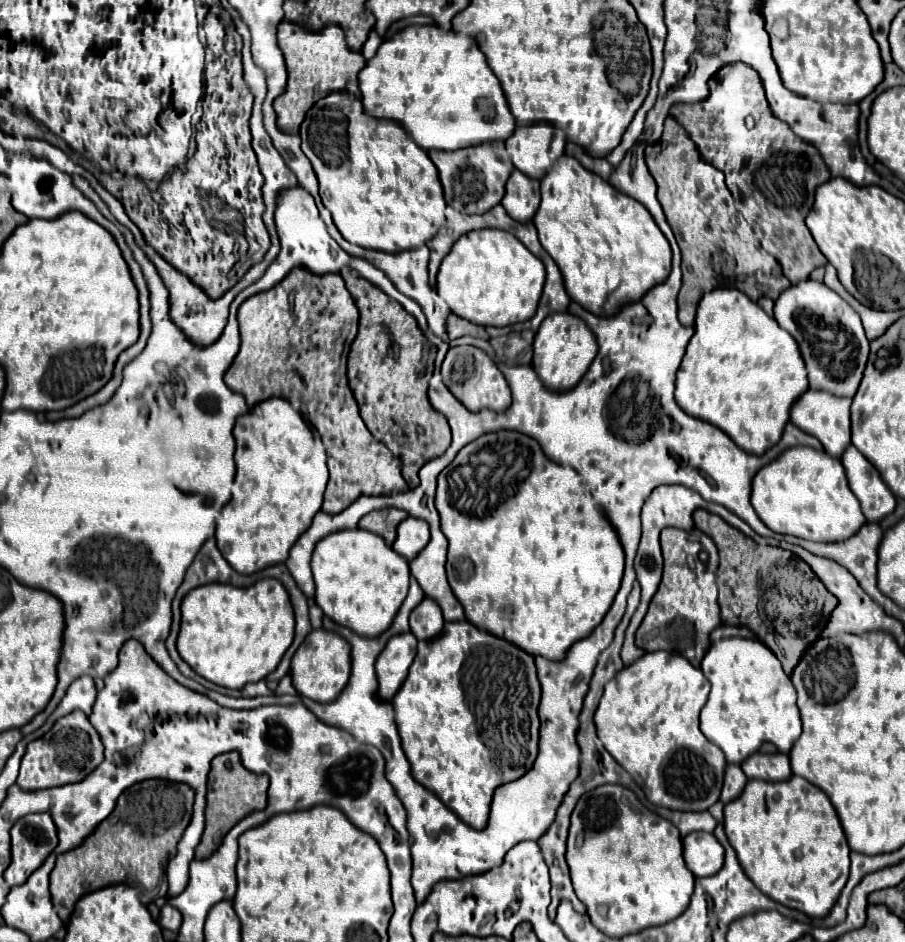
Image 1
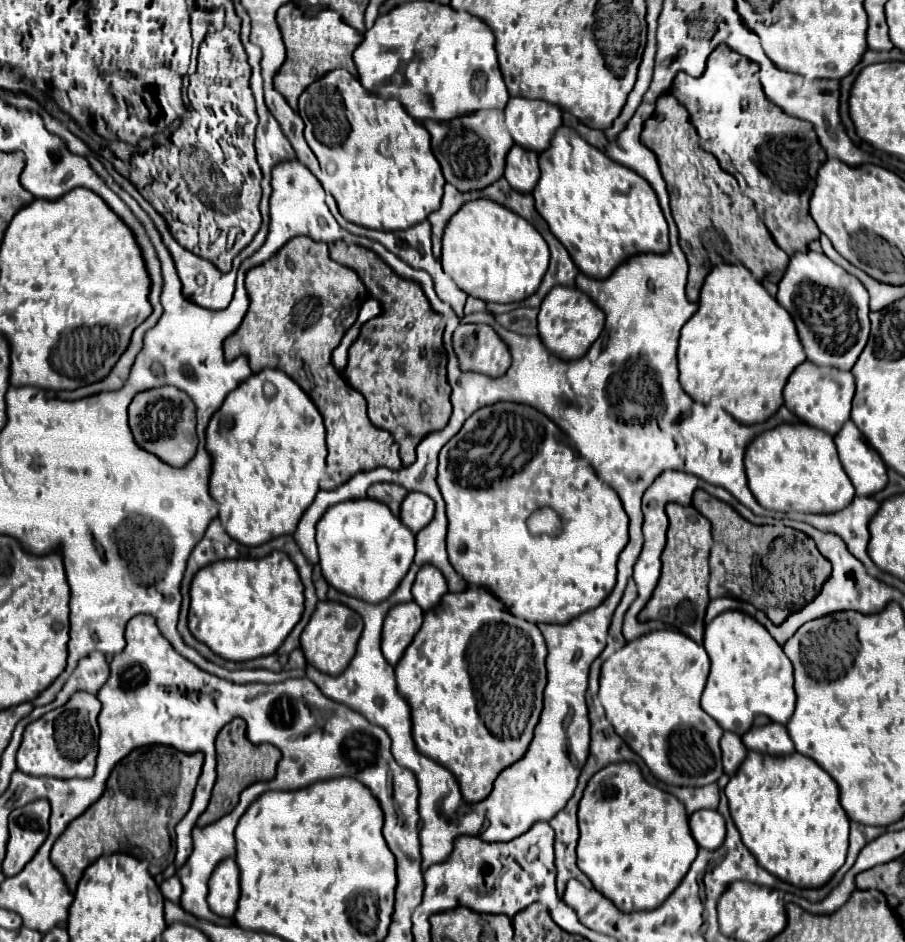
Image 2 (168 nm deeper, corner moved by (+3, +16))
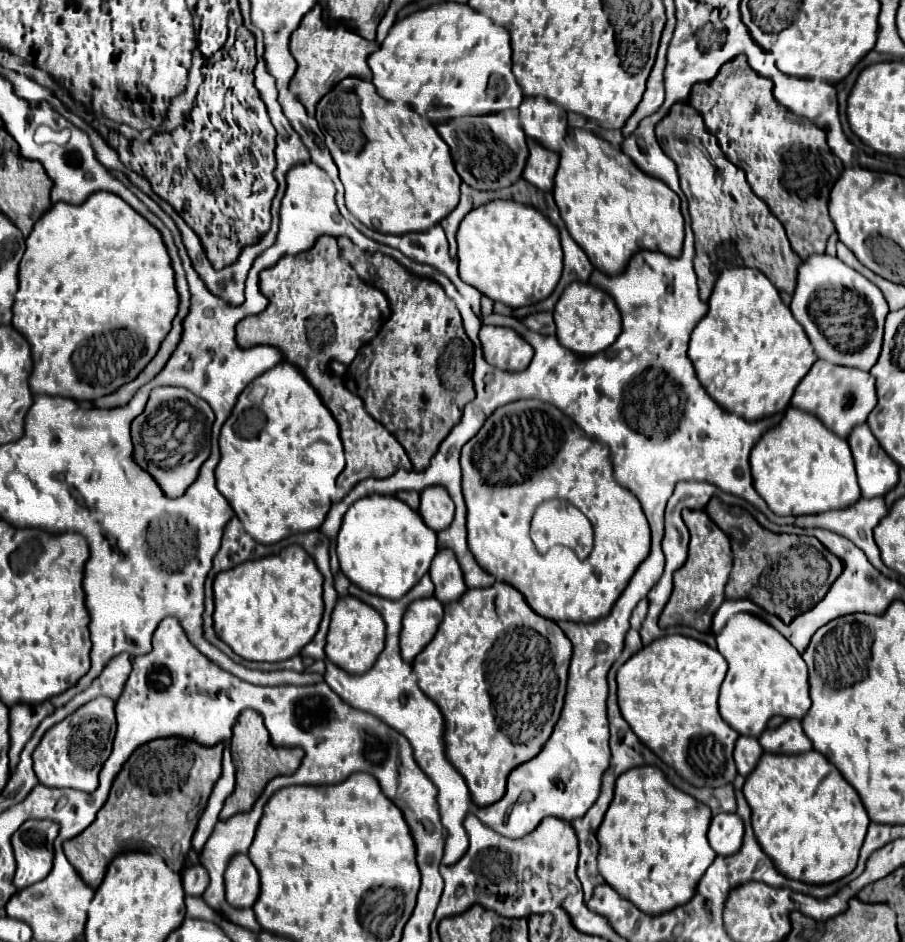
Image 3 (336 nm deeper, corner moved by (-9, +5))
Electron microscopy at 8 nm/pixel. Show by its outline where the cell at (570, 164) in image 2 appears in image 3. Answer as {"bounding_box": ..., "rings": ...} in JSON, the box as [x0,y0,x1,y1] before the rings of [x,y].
{"bounding_box":[553,129,685,275],"rings":[[[569,129],[561,143],[561,163],[555,175],[553,187],[555,203],[561,217],[577,241],[577,245],[589,255],[591,263],[607,275],[617,275],[625,269],[625,263],[641,251],[661,251],[669,257],[681,255],[685,237],[685,219],[681,215],[681,199],[663,181],[643,173],[621,149],[615,149],[609,141],[597,137],[587,129]]]}

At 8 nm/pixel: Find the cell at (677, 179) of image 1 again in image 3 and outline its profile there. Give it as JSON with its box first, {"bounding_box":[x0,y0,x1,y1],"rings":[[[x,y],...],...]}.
{"bounding_box":[655,103,801,301],"rings":[[[675,103],[671,113],[657,123],[655,133],[663,151],[677,163],[681,189],[689,199],[695,233],[695,273],[701,301],[709,299],[717,281],[717,271],[713,267],[757,267],[779,291],[793,295],[801,259],[791,249],[783,225],[769,211],[767,203],[751,191],[745,171],[723,155],[717,139],[707,131],[703,117],[689,103]]]}

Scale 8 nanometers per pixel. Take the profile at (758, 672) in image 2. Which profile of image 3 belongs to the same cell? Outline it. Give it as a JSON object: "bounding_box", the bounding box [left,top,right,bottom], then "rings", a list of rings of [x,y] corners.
{"bounding_box":[717,613,811,737],"rings":[[[739,613],[729,619],[717,635],[717,649],[729,663],[729,671],[721,685],[719,711],[721,717],[741,735],[759,737],[773,715],[803,719],[811,707],[807,665],[801,653],[769,623],[751,615]]]}

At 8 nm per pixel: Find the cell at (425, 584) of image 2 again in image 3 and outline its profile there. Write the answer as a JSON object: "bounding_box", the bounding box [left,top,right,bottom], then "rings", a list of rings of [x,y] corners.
{"bounding_box":[429,547,467,603],"rings":[[[447,547],[437,551],[429,573],[435,583],[435,597],[441,599],[441,603],[451,603],[453,599],[459,599],[467,591],[459,561],[455,553]]]}

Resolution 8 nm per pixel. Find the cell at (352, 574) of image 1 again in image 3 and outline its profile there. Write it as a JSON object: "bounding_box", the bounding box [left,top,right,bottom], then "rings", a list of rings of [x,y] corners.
{"bounding_box":[337,495,437,599],"rings":[[[367,495],[357,499],[343,515],[343,525],[337,535],[337,555],[341,571],[361,589],[387,599],[401,599],[421,579],[421,575],[429,571],[435,553],[437,533],[425,525],[419,511],[411,509],[395,495]]]}

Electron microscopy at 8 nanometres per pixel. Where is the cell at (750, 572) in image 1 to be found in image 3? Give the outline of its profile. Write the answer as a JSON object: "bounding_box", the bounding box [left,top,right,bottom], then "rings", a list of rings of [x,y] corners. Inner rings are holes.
{"bounding_box":[705,497,843,623],"rings":[[[713,497],[707,503],[705,511],[731,539],[733,569],[725,587],[727,599],[747,597],[759,607],[763,607],[767,613],[777,615],[783,623],[791,623],[793,617],[809,611],[815,605],[815,601],[819,603],[827,595],[833,581],[843,571],[841,561],[829,549],[825,549],[823,543],[815,537],[771,533],[765,527],[761,527],[749,511],[745,511],[743,507],[727,505],[717,497]],[[831,555],[833,555],[833,571],[831,571]]]}

